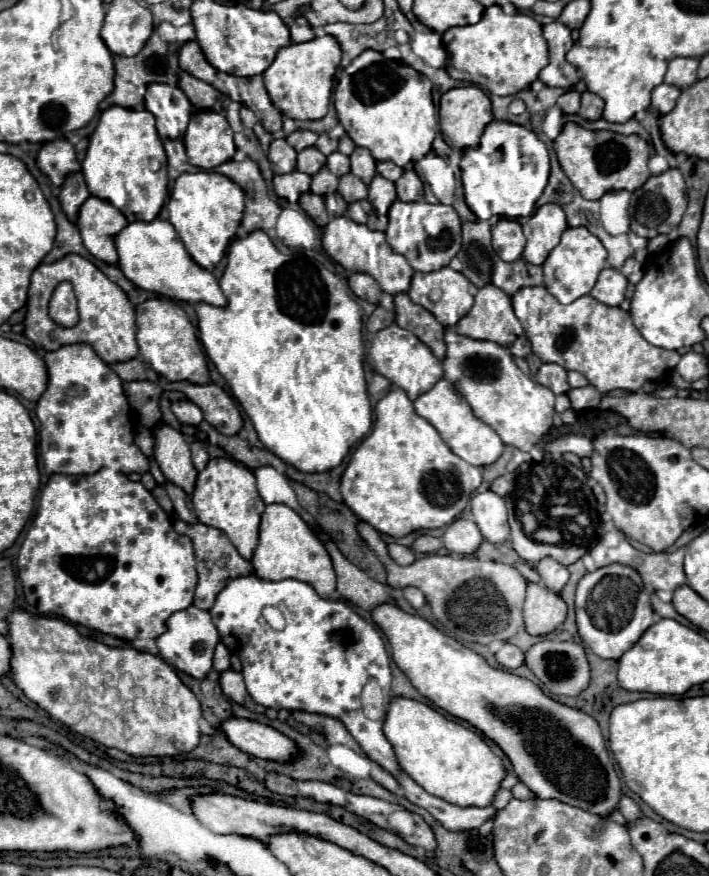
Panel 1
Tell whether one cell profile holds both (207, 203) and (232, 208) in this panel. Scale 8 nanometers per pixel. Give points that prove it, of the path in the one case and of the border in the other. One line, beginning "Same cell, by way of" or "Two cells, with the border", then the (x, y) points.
Same cell, by way of (230, 203)

